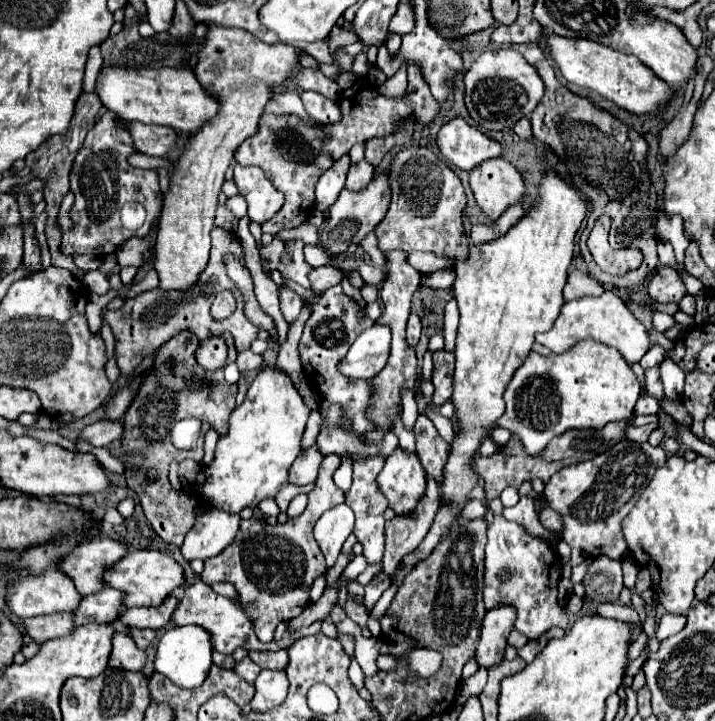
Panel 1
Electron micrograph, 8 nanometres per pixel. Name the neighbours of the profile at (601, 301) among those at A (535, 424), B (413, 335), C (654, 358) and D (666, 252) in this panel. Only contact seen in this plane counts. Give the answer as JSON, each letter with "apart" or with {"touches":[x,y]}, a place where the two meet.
{"A":{"touches":[600,343]},"B":"apart","C":{"touches":[645,353]},"D":"apart"}

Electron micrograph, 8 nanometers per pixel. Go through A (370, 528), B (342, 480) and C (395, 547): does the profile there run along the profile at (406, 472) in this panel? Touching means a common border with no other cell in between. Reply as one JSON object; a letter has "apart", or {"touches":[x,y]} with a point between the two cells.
{"A":{"touches":[377,483]},"B":"apart","C":{"touches":[417,501]}}

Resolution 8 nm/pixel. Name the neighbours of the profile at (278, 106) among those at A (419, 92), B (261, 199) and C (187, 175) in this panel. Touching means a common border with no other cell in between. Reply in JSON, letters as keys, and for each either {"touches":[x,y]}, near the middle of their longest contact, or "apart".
{"A":{"touches":[291,114]},"B":"apart","C":{"touches":[271,97]}}

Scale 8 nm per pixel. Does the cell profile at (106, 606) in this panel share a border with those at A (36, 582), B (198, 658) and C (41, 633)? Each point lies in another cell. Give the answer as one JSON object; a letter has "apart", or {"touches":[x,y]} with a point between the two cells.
{"A":{"touches":[77,605]},"B":"apart","C":{"touches":[73,619]}}

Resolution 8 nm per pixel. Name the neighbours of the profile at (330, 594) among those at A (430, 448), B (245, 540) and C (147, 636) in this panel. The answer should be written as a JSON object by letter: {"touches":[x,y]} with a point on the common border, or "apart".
{"A":"apart","B":{"touches":[301,613]},"C":"apart"}

